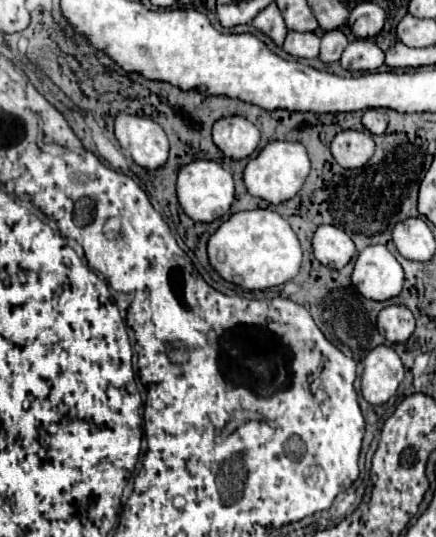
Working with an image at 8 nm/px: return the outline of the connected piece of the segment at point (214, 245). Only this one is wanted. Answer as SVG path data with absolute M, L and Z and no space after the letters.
M238 211L208 239L208 257L216 273L244 289L268 289L292 279L302 263L300 243L290 225L274 211Z

